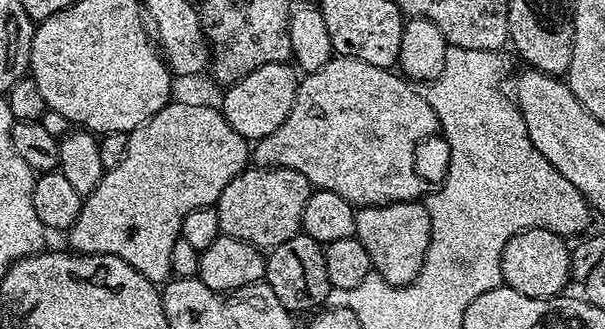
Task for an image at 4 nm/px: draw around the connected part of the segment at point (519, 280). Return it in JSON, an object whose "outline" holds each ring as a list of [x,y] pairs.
{"outline":[[[533,227],[514,234],[501,255],[501,275],[505,286],[528,297],[544,299],[563,294],[567,290],[566,283],[571,282],[567,240],[543,227]]]}

